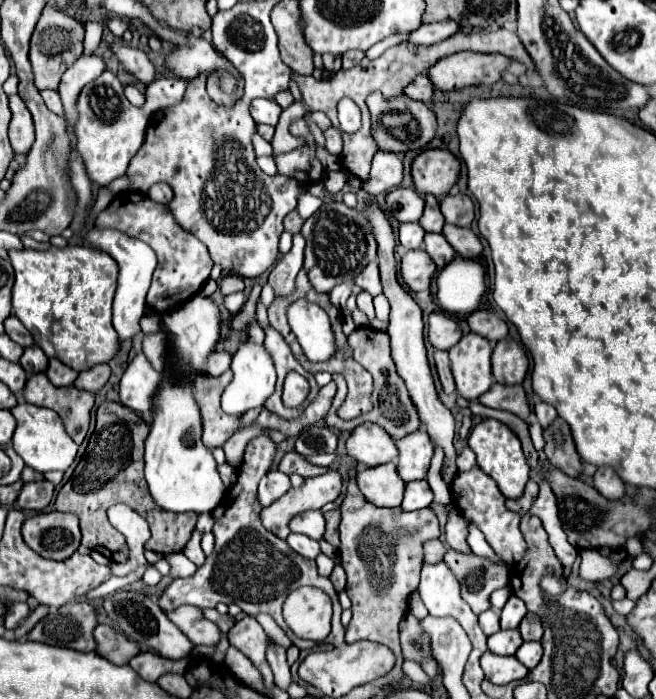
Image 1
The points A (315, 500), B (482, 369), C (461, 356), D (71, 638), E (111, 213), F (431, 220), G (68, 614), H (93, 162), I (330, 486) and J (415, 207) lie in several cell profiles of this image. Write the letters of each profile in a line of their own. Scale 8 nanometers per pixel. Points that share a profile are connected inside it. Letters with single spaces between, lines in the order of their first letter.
A I
B C
D G
E
F
H
J

